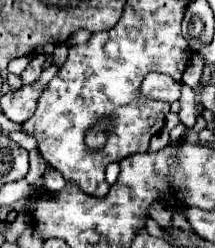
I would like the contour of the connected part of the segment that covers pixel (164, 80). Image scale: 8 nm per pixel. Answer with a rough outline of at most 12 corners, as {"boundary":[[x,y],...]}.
{"boundary":[[148,73],[142,93],[148,99],[174,103],[180,83],[162,73]]}

